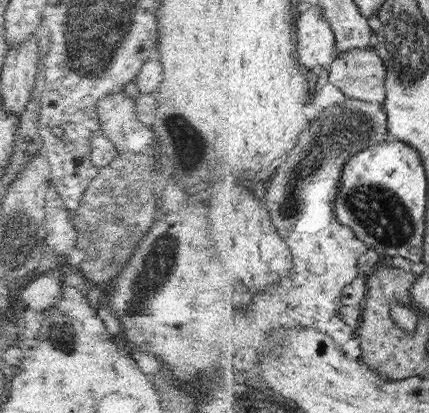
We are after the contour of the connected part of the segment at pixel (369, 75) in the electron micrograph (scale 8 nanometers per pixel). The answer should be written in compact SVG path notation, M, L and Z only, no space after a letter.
M366 47L339 54L338 58L332 62L329 80L340 88L347 98L371 103L386 103L388 75L389 70L384 58L376 48Z

